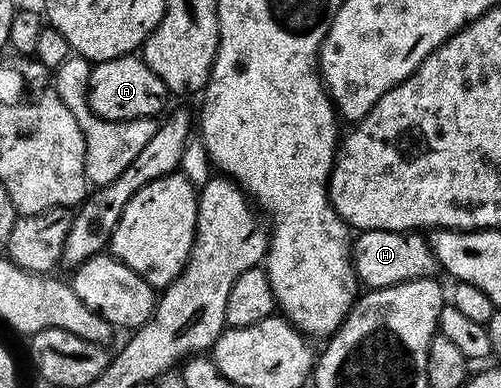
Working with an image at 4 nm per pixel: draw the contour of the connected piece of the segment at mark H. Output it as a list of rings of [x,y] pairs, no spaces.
[[[362,231],[352,240],[351,254],[353,272],[369,289],[399,285],[403,281],[432,279],[439,271],[428,238],[415,231]]]

